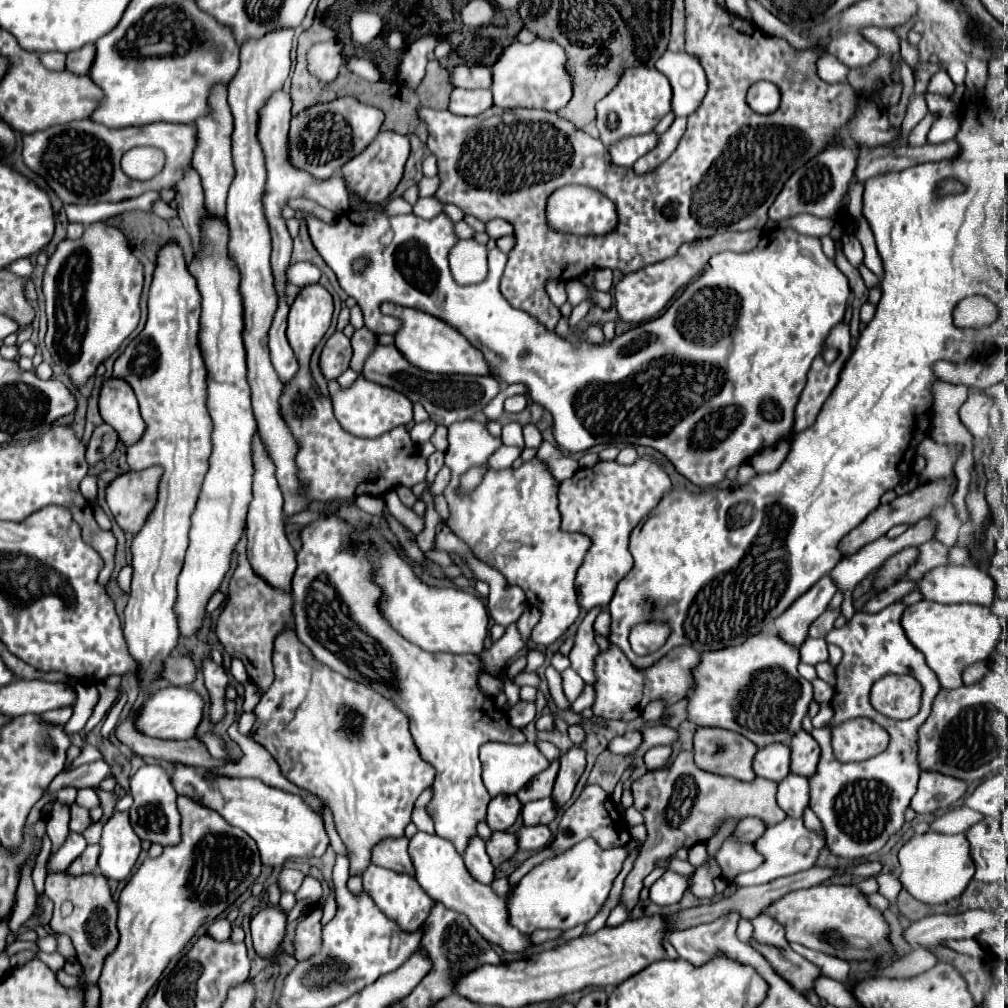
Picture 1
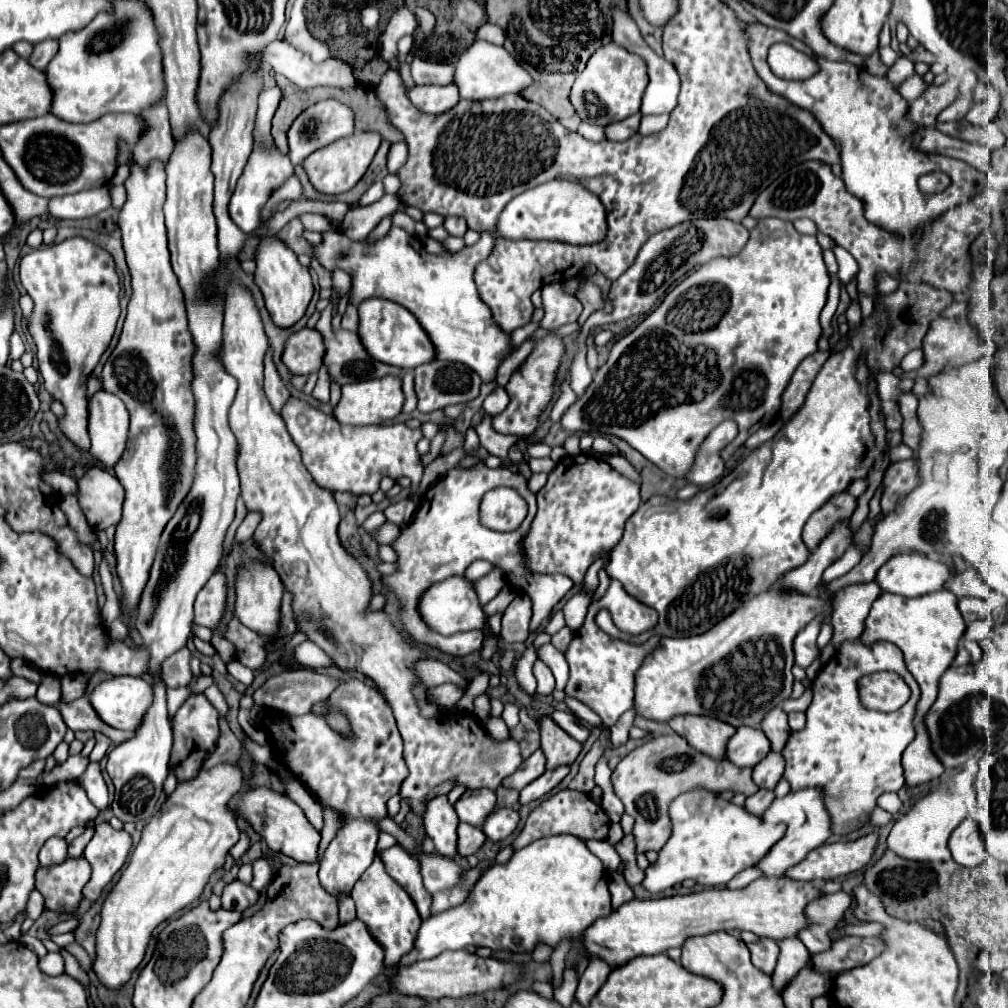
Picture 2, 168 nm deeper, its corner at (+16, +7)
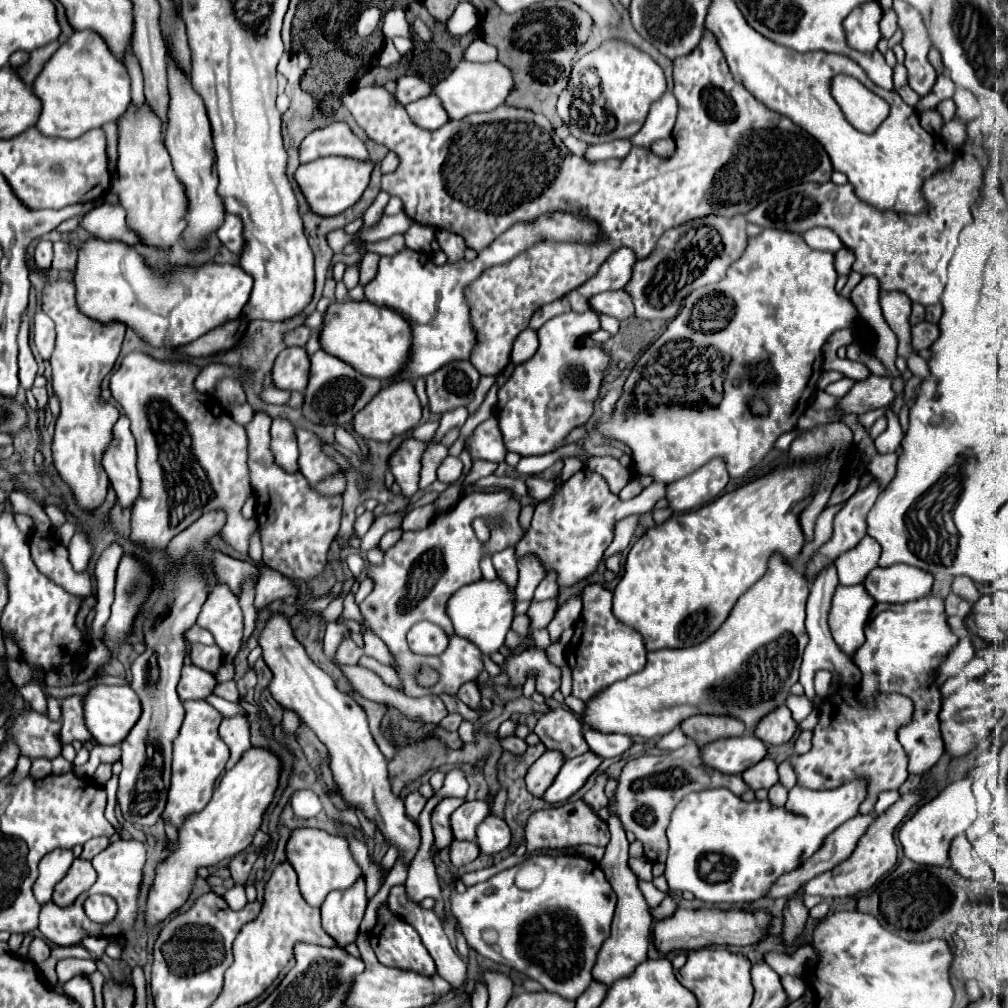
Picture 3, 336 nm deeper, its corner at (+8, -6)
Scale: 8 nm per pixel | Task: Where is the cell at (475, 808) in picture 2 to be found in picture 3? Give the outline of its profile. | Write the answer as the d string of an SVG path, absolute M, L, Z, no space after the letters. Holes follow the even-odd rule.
M484 800L464 802L452 814L452 832L456 840L476 840L476 828L480 822L490 816L490 804Z

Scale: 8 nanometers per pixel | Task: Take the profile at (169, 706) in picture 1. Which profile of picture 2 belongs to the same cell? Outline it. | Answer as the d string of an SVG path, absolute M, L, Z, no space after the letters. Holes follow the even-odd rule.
M118 675L102 681L90 693L90 705L106 725L122 731L134 731L140 715L152 703L150 683L142 677Z

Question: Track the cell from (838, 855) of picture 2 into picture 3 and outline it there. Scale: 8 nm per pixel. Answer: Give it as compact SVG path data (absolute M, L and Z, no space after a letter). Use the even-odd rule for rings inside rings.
M920 792L914 794L904 794L886 814L878 816L876 822L868 828L868 832L860 838L856 850L852 852L850 858L846 858L840 866L836 866L834 870L822 872L816 878L812 878L804 890L806 894L818 894L824 898L846 898L846 896L854 896L858 892L864 892L868 888L874 886L874 882L886 874L894 864L896 864L896 842L894 842L894 828L902 822L902 818L906 816L906 812L918 802Z

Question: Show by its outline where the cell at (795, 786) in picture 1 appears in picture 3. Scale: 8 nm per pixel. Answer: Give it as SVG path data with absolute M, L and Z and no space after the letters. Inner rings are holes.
M764 758L762 762L758 762L756 766L748 768L744 774L742 774L744 782L752 788L752 790L760 790L760 788L766 788L770 790L776 782L778 782L778 766L774 760L770 758Z

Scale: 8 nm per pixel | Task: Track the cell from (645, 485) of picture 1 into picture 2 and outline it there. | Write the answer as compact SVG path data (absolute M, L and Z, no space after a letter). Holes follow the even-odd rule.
M588 453L560 459L536 497L538 513L522 539L526 567L532 573L546 573L546 569L548 573L562 573L574 583L584 581L584 573L596 555L612 551L624 533L624 523L642 501L640 485Z

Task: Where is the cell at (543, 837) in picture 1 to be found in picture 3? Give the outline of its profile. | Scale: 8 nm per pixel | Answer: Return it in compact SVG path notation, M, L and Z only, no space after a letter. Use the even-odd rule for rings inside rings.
M490 814L478 826L478 838L476 838L476 842L478 842L482 854L502 852L510 844L510 840L512 840L510 826L502 818L498 818L494 814Z

